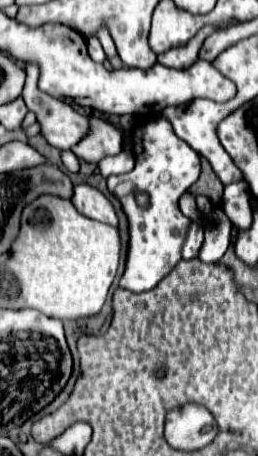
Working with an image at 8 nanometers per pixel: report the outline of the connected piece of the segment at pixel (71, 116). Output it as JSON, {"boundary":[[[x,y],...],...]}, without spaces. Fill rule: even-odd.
{"boundary":[[[33,62],[25,64],[27,82],[25,82],[25,104],[29,110],[37,114],[37,122],[41,124],[41,134],[45,140],[59,148],[71,150],[77,142],[81,142],[89,134],[89,120],[87,116],[75,112],[69,104],[43,94],[37,88],[39,66]]]}

